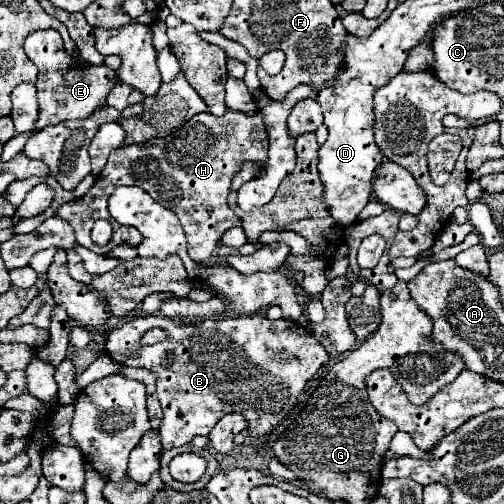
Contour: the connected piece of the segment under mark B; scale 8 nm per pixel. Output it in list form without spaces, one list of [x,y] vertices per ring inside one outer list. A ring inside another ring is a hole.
[[[155,315],[135,317],[133,321],[125,323],[121,329],[109,331],[105,349],[111,355],[111,359],[121,363],[121,365],[145,367],[145,369],[155,373],[157,395],[159,395],[159,403],[163,407],[163,419],[161,419],[161,427],[159,427],[163,449],[181,447],[181,445],[189,443],[195,435],[209,435],[209,431],[215,427],[215,423],[231,411],[243,413],[243,417],[249,423],[249,431],[253,435],[271,433],[271,429],[275,429],[293,411],[297,397],[303,391],[305,383],[329,359],[327,351],[299,323],[289,321],[289,319],[269,321],[261,315],[203,319],[203,321],[201,319],[165,319],[165,317],[155,317]],[[151,327],[161,327],[161,329],[165,327],[169,339],[155,343],[155,345],[149,345],[149,347],[141,347],[139,339]],[[167,351],[175,353],[177,359],[171,367],[161,369],[161,357]],[[287,355],[297,357],[299,361],[285,361]]]

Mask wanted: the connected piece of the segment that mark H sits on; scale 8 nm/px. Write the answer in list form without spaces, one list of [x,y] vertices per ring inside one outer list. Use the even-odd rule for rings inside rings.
[[[227,111],[221,117],[215,117],[211,113],[197,113],[173,135],[149,139],[145,143],[121,145],[119,149],[115,149],[109,155],[109,161],[99,173],[95,185],[81,199],[73,199],[73,203],[63,203],[57,209],[57,217],[69,221],[75,231],[77,243],[95,251],[97,255],[105,255],[121,241],[137,247],[141,243],[139,231],[127,225],[119,225],[117,221],[113,223],[107,211],[107,199],[111,197],[113,189],[121,185],[137,185],[153,195],[157,203],[169,207],[179,217],[187,235],[189,257],[197,263],[203,263],[213,255],[213,249],[217,247],[221,235],[229,227],[239,225],[239,217],[227,205],[233,177],[247,161],[259,161],[261,175],[267,161],[267,147],[269,141],[263,117],[259,113],[245,115],[241,111]],[[97,219],[107,219],[113,225],[113,237],[105,247],[99,247],[91,241],[91,229]]]

